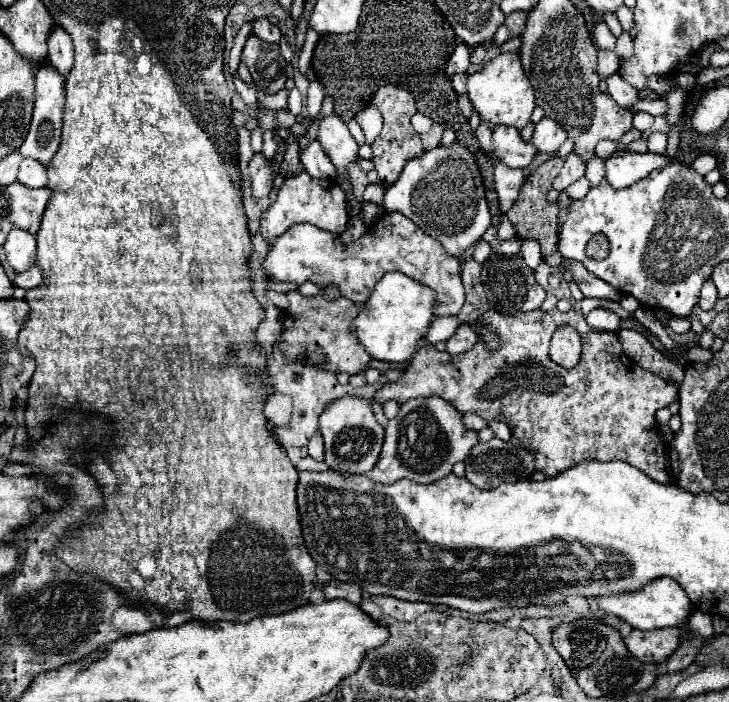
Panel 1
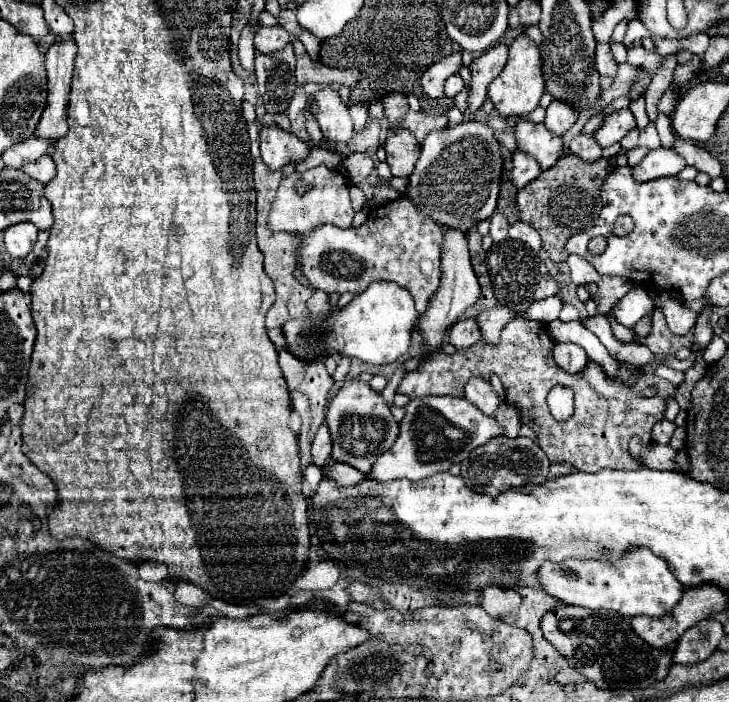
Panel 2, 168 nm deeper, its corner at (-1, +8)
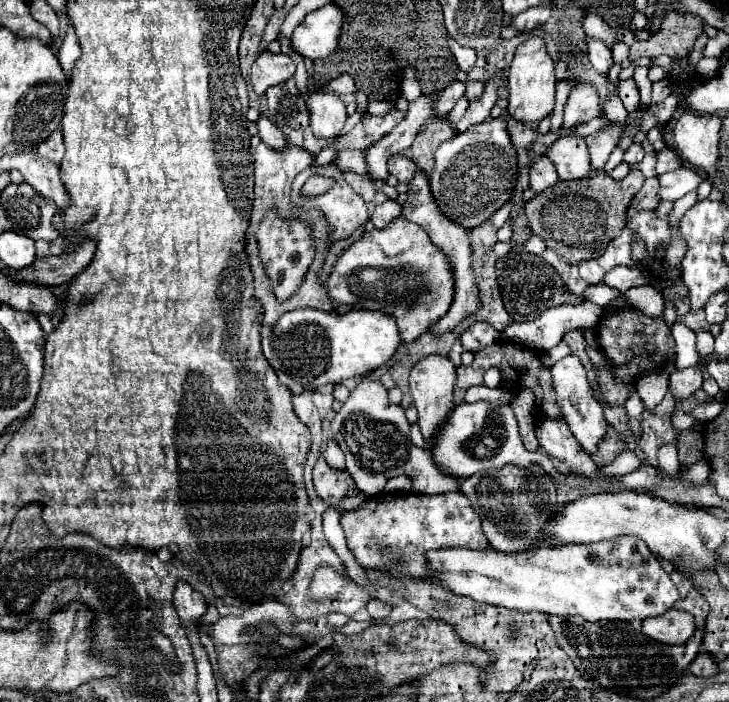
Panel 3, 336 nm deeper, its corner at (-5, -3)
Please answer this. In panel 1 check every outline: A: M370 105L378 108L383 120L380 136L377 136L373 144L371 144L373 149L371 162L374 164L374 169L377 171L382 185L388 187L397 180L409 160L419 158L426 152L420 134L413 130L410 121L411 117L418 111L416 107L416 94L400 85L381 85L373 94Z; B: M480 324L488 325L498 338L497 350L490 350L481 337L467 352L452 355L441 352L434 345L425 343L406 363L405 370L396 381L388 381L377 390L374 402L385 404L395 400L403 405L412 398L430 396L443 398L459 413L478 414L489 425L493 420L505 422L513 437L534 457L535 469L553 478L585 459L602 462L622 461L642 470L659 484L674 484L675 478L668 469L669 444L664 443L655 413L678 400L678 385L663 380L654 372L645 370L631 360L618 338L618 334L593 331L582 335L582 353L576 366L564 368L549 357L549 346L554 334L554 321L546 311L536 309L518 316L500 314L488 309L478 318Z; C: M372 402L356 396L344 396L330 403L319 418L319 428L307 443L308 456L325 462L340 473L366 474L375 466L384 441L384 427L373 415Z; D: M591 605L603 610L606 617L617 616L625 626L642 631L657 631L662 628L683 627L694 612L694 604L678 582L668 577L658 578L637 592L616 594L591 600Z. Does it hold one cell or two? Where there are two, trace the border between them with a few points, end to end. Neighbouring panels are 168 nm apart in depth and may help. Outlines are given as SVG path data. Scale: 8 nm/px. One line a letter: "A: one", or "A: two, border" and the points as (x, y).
A: one
B: one
C: two, border (318, 432), (321, 434), (323, 441), (324, 460)
D: one

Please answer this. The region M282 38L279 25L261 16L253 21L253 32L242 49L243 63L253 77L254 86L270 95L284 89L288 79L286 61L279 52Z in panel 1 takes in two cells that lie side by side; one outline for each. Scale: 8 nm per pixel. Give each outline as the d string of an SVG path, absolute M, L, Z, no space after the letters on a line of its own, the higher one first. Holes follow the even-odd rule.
M267 16L253 21L253 34L265 42L280 43L284 35L279 25L272 24Z
M253 33L242 49L243 63L253 77L254 86L270 95L284 89L288 79L286 61L279 49L279 43L265 42Z

